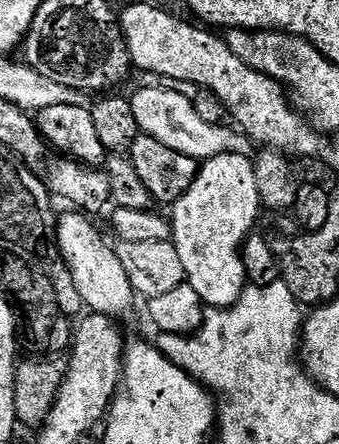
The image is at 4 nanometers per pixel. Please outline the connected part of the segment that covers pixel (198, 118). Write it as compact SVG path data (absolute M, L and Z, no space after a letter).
M155 85L159 86L147 86L144 90L137 91L135 95L131 94L129 98L142 133L149 135L153 140L161 140L165 148L173 148L185 156L200 160L216 158L222 154L252 153L253 143L246 134L227 124L222 126L209 124L209 120L205 120L201 112L197 112L194 101L182 94L184 93L182 89L166 90L163 87L166 85Z

